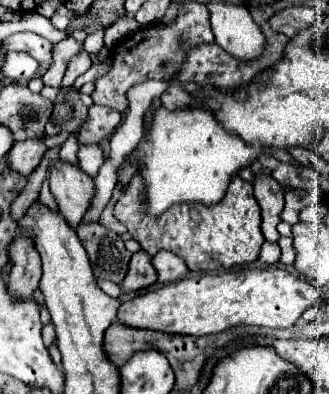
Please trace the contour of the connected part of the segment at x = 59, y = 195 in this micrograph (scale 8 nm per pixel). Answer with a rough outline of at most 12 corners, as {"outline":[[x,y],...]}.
{"outline":[[59,159],[49,189],[77,229],[95,197],[93,179]]}

